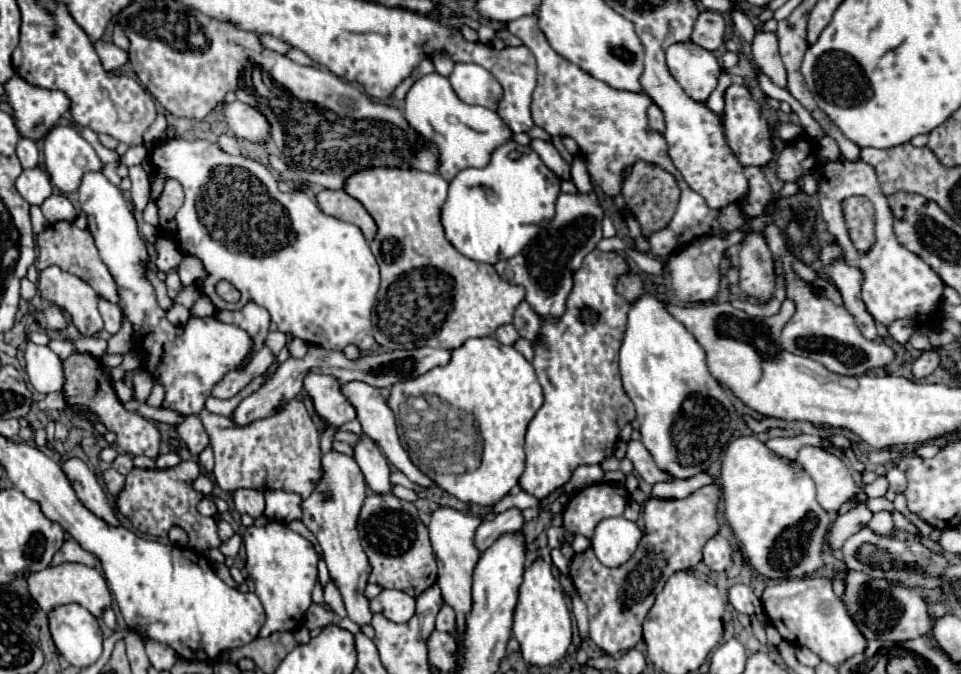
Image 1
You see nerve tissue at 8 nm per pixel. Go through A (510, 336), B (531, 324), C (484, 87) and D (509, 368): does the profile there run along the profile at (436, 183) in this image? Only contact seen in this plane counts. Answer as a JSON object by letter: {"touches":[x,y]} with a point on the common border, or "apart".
{"A":{"touches":[501,325]},"B":{"touches":[514,310]},"C":"apart","D":{"touches":[471,338]}}

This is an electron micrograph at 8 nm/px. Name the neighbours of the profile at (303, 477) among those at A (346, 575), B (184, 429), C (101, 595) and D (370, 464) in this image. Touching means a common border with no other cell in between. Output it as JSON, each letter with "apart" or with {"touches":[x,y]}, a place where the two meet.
{"A":{"touches":[319,480]},"B":{"touches":[204,428]},"C":"apart","D":"apart"}

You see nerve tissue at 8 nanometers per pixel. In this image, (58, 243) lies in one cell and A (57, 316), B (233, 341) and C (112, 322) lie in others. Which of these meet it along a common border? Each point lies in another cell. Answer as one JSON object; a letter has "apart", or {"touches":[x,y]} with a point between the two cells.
{"A":"apart","B":{"touches":[105,264]},"C":{"touches":[108,301]}}

